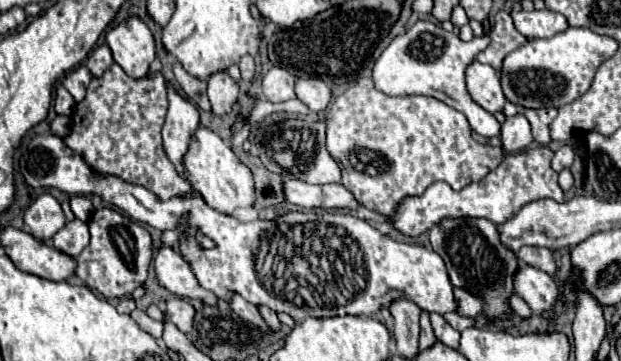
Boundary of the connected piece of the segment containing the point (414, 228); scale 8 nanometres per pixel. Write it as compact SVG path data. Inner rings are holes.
M532 147L516 155L504 155L502 163L490 171L482 181L466 185L460 191L454 191L448 183L434 183L426 189L422 197L406 197L398 207L392 223L396 229L408 237L418 237L428 231L442 217L486 217L488 221L500 225L510 219L522 205L536 199L554 199L564 201L564 191L558 185L558 173L550 167L554 151L550 147Z

